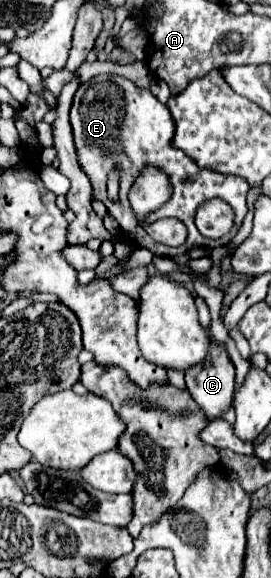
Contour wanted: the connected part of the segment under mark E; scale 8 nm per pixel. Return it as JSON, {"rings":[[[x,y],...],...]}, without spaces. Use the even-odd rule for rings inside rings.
{"rings":[[[102,73],[92,77],[90,81],[82,83],[74,95],[74,103],[72,103],[72,111],[70,111],[70,123],[74,129],[74,145],[78,151],[78,161],[82,165],[82,169],[86,171],[86,175],[90,177],[92,189],[94,189],[94,197],[98,197],[108,213],[120,223],[122,231],[126,233],[126,237],[138,245],[138,247],[146,247],[156,255],[182,255],[186,253],[190,247],[200,245],[200,247],[224,247],[240,229],[242,219],[248,213],[248,205],[246,205],[246,195],[248,195],[248,183],[242,177],[234,177],[234,175],[222,175],[222,173],[214,173],[208,169],[200,169],[198,165],[194,165],[194,161],[190,161],[190,157],[186,157],[186,153],[182,153],[180,149],[170,145],[170,139],[174,135],[174,121],[172,115],[168,111],[168,107],[164,103],[160,103],[150,89],[142,89],[136,83],[132,83],[126,77],[120,75],[112,75],[112,73]],[[144,163],[154,163],[160,165],[172,181],[174,187],[174,195],[172,199],[160,207],[156,213],[152,213],[146,223],[154,223],[158,219],[164,217],[176,217],[180,219],[186,229],[188,229],[188,239],[180,245],[180,247],[168,247],[162,243],[156,243],[144,227],[138,225],[136,215],[132,213],[132,207],[128,203],[128,189],[132,187],[134,179],[138,177],[138,171]],[[114,165],[120,165],[120,197],[118,201],[110,201],[108,193],[106,193],[106,179],[108,173]],[[210,199],[222,199],[226,201],[232,209],[234,209],[234,227],[220,239],[208,239],[202,237],[200,231],[194,225],[194,215],[196,209],[202,201],[210,201]]]}

